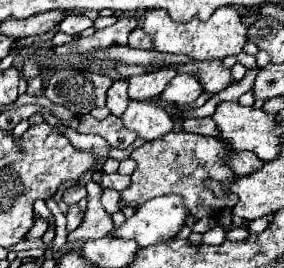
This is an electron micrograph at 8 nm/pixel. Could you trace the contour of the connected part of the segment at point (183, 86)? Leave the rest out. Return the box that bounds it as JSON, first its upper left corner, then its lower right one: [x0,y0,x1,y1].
[161,74,203,104]

